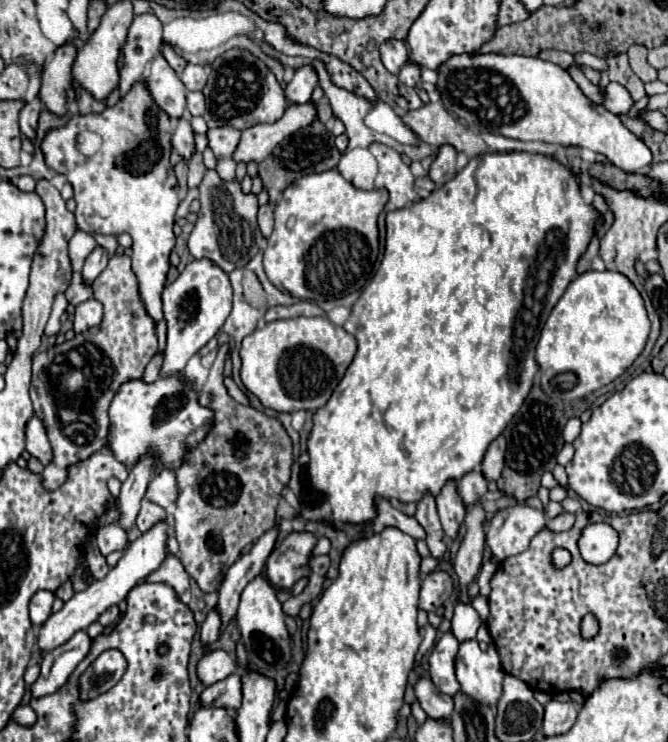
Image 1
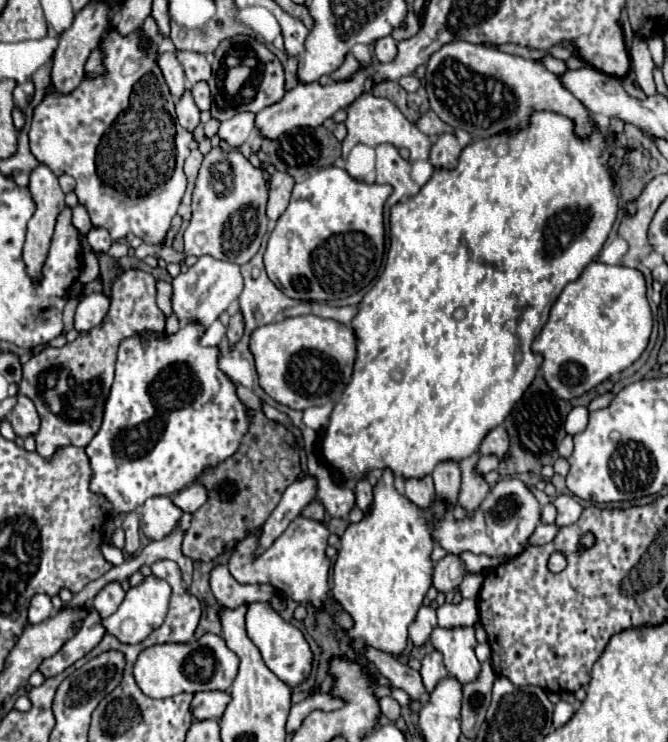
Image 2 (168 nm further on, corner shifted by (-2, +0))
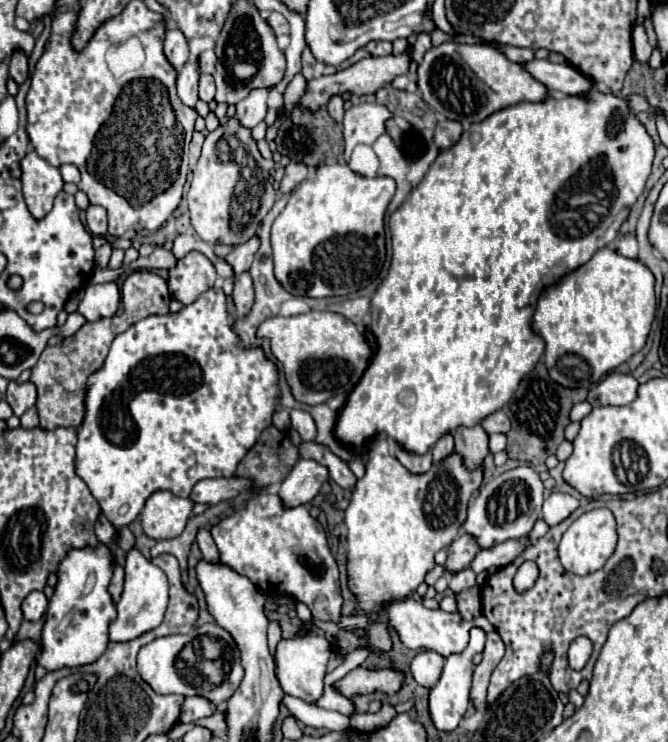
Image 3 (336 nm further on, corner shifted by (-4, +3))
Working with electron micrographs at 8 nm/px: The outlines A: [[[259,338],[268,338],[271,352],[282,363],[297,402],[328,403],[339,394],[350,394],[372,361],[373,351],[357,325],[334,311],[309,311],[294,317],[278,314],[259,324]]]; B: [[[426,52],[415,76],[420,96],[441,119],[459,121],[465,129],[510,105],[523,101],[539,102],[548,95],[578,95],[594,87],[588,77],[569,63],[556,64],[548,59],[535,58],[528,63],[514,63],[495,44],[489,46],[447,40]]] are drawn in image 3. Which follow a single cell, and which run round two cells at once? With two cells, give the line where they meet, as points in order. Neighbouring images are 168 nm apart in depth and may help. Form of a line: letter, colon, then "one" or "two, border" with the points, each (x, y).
A: one
B: two, border (522, 63), (522, 66), (545, 87), (549, 94)

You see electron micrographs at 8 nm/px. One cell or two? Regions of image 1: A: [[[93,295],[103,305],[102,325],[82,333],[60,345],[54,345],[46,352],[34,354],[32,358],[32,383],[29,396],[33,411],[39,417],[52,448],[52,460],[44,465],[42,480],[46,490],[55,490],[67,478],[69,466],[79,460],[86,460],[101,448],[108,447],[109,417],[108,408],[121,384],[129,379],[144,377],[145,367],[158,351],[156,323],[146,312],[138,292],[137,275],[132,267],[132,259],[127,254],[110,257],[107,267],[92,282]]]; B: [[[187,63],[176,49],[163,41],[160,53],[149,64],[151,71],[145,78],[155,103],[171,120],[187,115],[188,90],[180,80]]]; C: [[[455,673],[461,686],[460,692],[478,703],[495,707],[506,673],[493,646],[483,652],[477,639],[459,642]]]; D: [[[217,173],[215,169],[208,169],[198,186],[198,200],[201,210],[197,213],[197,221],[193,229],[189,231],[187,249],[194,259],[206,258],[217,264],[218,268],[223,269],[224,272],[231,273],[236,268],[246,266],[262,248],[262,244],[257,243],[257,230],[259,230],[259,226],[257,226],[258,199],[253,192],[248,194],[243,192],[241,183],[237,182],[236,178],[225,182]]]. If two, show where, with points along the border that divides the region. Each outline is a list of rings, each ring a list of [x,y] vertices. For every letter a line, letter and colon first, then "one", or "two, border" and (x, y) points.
A: one
B: two, border (160, 53), (168, 64), (179, 75)
C: one
D: one

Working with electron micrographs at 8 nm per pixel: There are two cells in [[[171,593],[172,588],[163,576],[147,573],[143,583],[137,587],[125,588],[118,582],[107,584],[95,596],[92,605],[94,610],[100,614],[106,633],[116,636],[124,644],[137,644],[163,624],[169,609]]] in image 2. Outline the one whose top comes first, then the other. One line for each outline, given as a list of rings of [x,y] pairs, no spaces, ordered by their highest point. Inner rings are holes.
[[[147,573],[141,585],[126,588],[125,598],[119,605],[119,609],[111,616],[102,619],[102,626],[105,627],[106,633],[116,636],[122,643],[137,644],[163,624],[169,609],[171,593],[172,588],[163,576]]]
[[[118,582],[107,584],[93,599],[93,608],[100,614],[101,619],[105,619],[119,609],[125,595],[126,588],[123,584]]]

